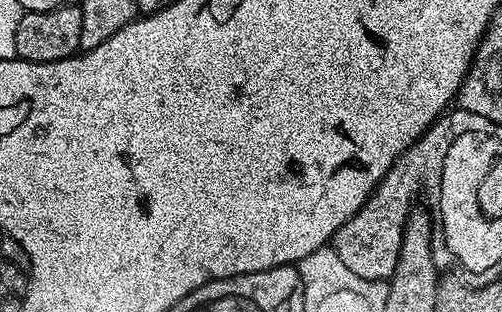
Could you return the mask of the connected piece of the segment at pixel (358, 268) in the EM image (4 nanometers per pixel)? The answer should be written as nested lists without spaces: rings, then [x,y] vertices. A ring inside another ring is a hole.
[[[449,113],[434,122],[429,130],[393,163],[360,210],[333,234],[331,249],[343,265],[359,279],[376,283],[379,279],[385,281],[393,276],[400,255],[405,223],[414,206],[415,195],[424,185],[437,155],[445,154],[450,149],[450,141],[455,133],[452,127],[453,119]]]

